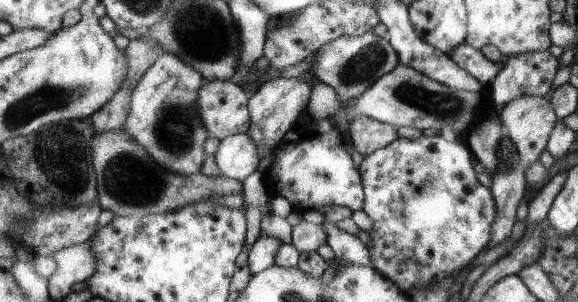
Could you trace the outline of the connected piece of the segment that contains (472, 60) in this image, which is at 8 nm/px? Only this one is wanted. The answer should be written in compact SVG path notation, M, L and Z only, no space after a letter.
M462 44L459 48L456 48L450 57L468 70L476 79L479 79L484 86L490 87L493 81L498 77L498 74L505 66L501 61L495 62L488 59L482 50L469 46L468 44Z

